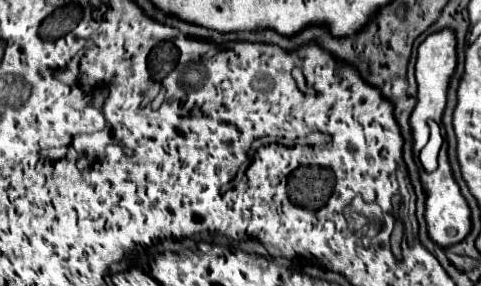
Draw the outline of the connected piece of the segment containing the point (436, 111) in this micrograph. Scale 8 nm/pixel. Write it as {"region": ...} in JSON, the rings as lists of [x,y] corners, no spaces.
{"region":[[[442,28],[438,32],[432,32],[418,48],[418,60],[416,60],[416,82],[418,82],[418,104],[410,116],[412,132],[414,132],[414,156],[418,156],[420,148],[430,138],[430,126],[428,120],[442,122],[442,114],[448,100],[448,86],[450,78],[456,72],[456,34],[452,28]]]}

